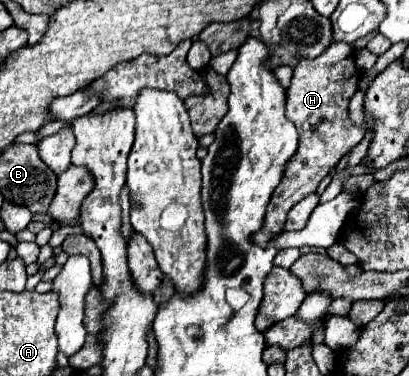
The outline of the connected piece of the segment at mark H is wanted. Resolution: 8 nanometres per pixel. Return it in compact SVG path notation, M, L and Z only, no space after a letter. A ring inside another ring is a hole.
M333 42L321 56L313 60L301 60L301 64L293 68L291 86L287 88L285 116L295 124L299 132L299 150L287 164L285 178L269 200L263 230L253 236L253 242L259 246L265 246L269 238L283 232L287 212L299 200L313 194L319 182L331 172L331 168L363 140L365 132L347 118L347 106L351 96L357 92L359 76L361 72L355 68L353 50L345 42Z

